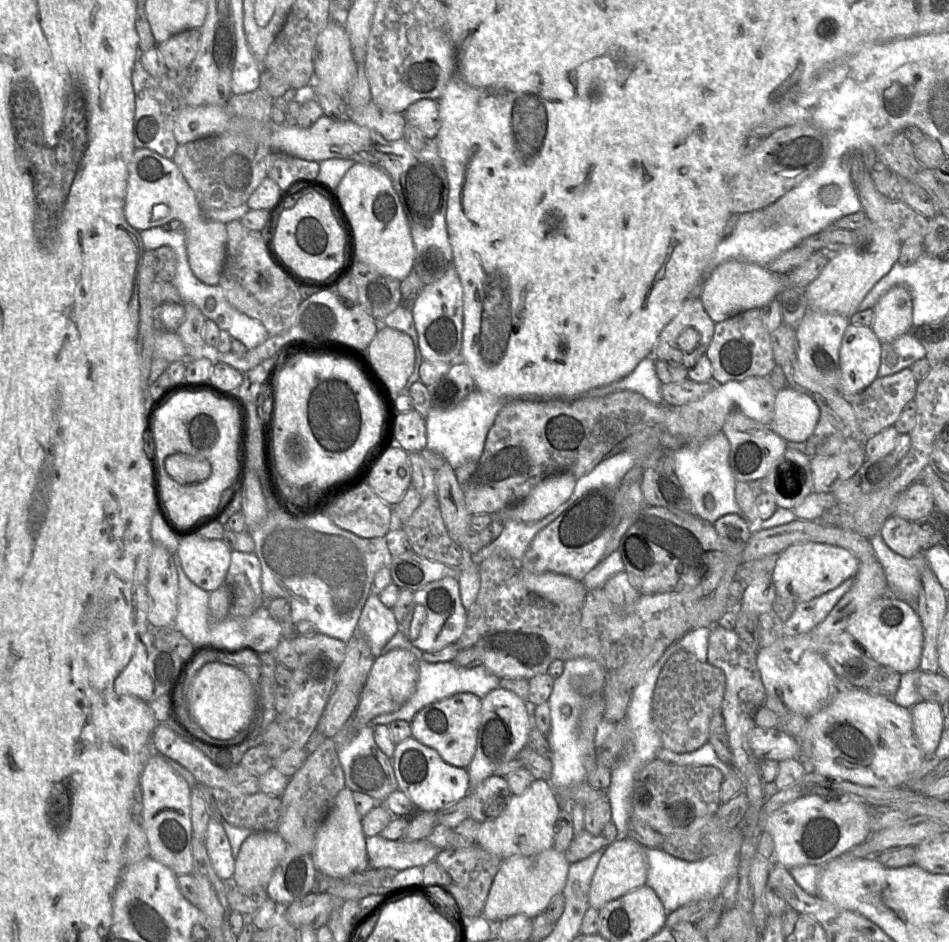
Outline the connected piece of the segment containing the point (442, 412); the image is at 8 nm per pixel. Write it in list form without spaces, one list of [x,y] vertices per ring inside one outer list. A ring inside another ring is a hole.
[[[475,388],[451,409],[432,408],[430,403],[426,417],[426,447],[440,453],[453,469],[465,463],[476,463],[483,453],[487,434],[507,399]]]

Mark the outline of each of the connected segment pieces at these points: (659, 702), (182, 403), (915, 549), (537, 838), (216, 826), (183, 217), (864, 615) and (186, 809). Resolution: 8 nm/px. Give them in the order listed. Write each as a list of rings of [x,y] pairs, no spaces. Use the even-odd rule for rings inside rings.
[[[679,650],[665,663],[657,680],[652,700],[651,715],[654,726],[661,739],[662,748],[676,753],[688,753],[699,749],[709,742],[710,721],[713,714],[720,710],[726,680],[722,670],[700,662],[691,652]]]
[[[179,393],[157,412],[154,419],[154,437],[159,491],[176,527],[183,528],[216,508],[222,491],[231,483],[236,473],[236,434],[235,407],[209,393]]]
[[[892,514],[882,525],[880,536],[892,552],[903,558],[911,559],[921,553],[912,521]]]
[[[534,779],[528,789],[521,795],[511,795],[506,808],[498,817],[480,823],[477,833],[477,844],[487,852],[502,860],[512,855],[532,856],[553,847],[555,824],[560,810],[556,793],[549,781]]]
[[[210,818],[207,825],[205,844],[211,865],[222,880],[230,880],[234,873],[235,857],[221,821]]]
[[[146,148],[134,150],[127,167],[124,216],[138,232],[162,227],[172,220],[181,221],[185,226],[187,257],[192,272],[201,282],[218,285],[226,259],[226,224],[205,217],[194,192],[172,159]]]
[[[892,595],[876,599],[854,614],[845,629],[879,665],[900,674],[919,669],[923,648],[923,627],[919,615],[905,600]]]
[[[157,752],[150,755],[140,776],[143,804],[143,828],[147,836],[150,857],[170,868],[176,875],[191,874],[191,788],[165,758]]]

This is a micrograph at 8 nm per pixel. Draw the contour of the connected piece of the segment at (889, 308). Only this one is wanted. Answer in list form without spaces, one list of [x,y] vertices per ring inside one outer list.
[[[904,285],[887,291],[873,307],[872,330],[881,342],[892,341],[909,331],[912,325],[912,296]]]

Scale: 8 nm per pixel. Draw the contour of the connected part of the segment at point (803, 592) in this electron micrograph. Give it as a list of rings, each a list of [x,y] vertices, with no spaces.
[[[801,542],[781,552],[771,573],[776,594],[792,600],[795,604],[810,601],[852,578],[858,571],[860,561],[848,549],[822,542]]]

